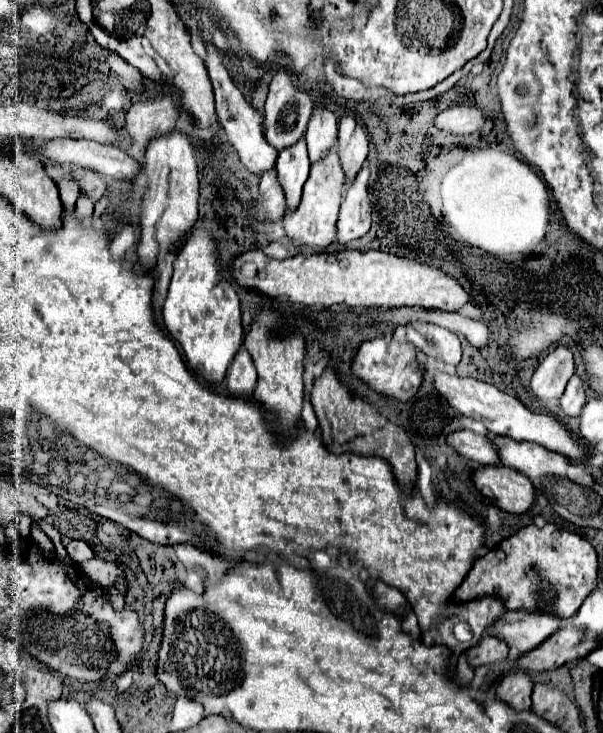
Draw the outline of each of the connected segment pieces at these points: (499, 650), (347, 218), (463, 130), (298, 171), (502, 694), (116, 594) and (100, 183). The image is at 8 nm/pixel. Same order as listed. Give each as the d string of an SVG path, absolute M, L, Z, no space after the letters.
M486 633L478 645L470 647L466 651L470 665L478 667L484 663L494 663L494 661L504 661L508 657L508 643L498 639L492 633Z
M366 161L350 183L346 199L342 203L336 239L338 243L350 243L368 233L372 225L372 203L370 203L370 161Z
M450 107L436 117L436 127L446 133L470 135L482 129L486 115L478 107Z
M304 137L298 143L282 149L278 153L276 169L278 169L278 177L282 179L282 187L286 191L286 207L288 209L294 209L298 205L302 187L308 179L308 167L310 167L310 161L308 161Z
M516 671L516 673L508 673L498 685L496 685L496 695L506 701L510 707L514 707L516 711L522 711L522 709L530 709L532 705L532 679L522 673L522 671Z
M108 587L108 589L104 589L104 595L106 595L106 599L112 603L112 607L114 607L116 611L122 611L122 609L124 609L124 595L122 595L118 589Z
M76 169L74 173L72 173L72 177L74 177L74 181L80 185L80 189L90 197L90 199L100 199L102 195L104 195L104 191L106 191L106 183L104 183L104 179L96 173L96 171L92 171L92 169Z

